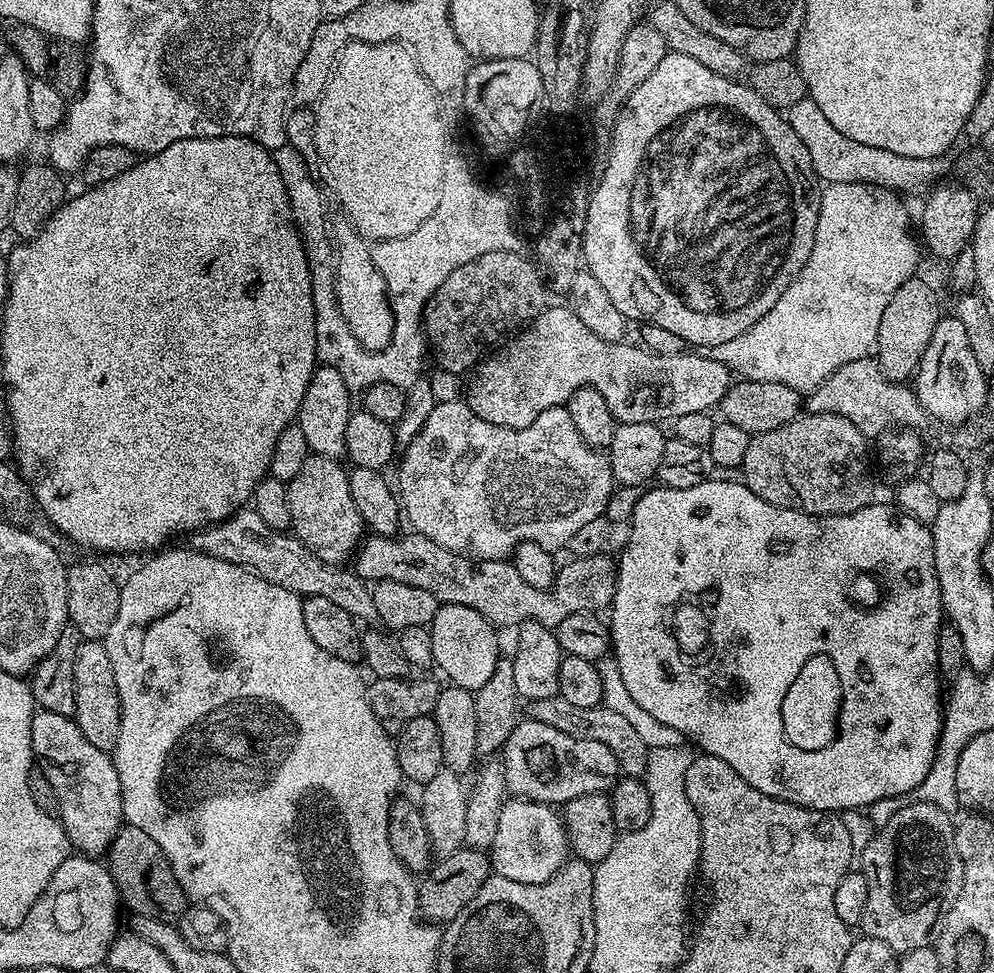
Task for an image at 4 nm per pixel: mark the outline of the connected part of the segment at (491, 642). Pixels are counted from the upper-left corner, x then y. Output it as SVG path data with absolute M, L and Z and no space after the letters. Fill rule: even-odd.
M441 604L434 614L430 625L434 642L434 665L441 668L449 676L451 683L458 688L467 688L475 693L494 674L494 666L502 658L500 640L497 629L478 610L470 610L470 606L457 604Z

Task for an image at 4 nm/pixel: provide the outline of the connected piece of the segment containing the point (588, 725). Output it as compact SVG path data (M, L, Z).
M559 694L550 698L533 700L527 705L526 712L531 719L546 722L546 726L554 726L554 730L562 730L562 734L570 734L570 738L586 738L590 742L602 742L618 758L620 770L624 776L643 777L648 765L649 745L644 745L644 736L632 725L628 716L623 716L616 708L608 708L604 704L598 706L573 706Z

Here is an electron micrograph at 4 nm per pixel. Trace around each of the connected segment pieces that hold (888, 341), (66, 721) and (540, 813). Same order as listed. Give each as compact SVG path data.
M920 279L902 282L902 286L894 290L894 298L890 298L886 311L882 314L882 326L878 326L874 356L879 360L882 374L886 374L888 380L904 382L915 373L922 354L926 354L926 346L930 346L934 326L938 326L942 315L935 290Z
M33 711L30 738L35 767L46 774L46 782L58 794L58 819L64 825L69 845L80 854L107 853L116 831L125 823L122 782L118 782L111 755L90 746L73 717L53 712Z
M523 798L505 799L502 810L498 814L498 831L494 834L490 859L495 875L510 878L514 882L541 884L554 878L554 874L560 871L570 859L568 831L564 828L563 815L551 804L539 804Z

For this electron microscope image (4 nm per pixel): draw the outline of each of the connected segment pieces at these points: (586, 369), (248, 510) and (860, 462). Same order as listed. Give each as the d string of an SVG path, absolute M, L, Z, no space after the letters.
M545 307L544 312L533 320L527 328L515 333L507 342L501 343L491 354L485 355L484 359L476 365L471 373L470 379L466 384L466 402L470 406L470 410L474 410L474 414L478 414L478 418L482 418L486 422L490 422L494 426L506 426L507 428L525 428L530 426L530 422L534 422L534 418L538 418L538 414L542 414L542 410L550 410L567 405L571 398L579 388L594 388L602 394L602 398L606 398L606 406L610 406L610 414L621 424L629 424L630 422L671 422L677 420L682 414L694 414L695 412L712 412L719 405L720 400L728 392L728 388L734 382L734 373L727 368L722 362L714 362L714 358L710 358L707 354L695 356L695 351L685 350L674 354L673 356L663 356L657 352L650 352L643 347L637 346L632 342L606 342L602 338L598 338L598 334L594 334L594 330L582 322L582 318L578 318L578 314L574 314L571 307L564 308Z
M245 506L209 528L193 531L191 536L191 547L197 552L249 568L266 578L266 582L274 582L274 586L282 586L282 590L290 590L298 597L326 598L342 606L342 610L356 617L357 621L364 623L365 620L365 625L372 626L378 621L369 581L363 580L351 567L322 562L310 554L310 550L306 550L304 543L295 535L270 530L270 526L266 526L266 522L262 522L260 515L251 507Z
M801 414L795 420L786 422L786 426L778 426L778 430L766 430L752 437L750 450L746 450L742 465L742 482L754 490L758 498L779 508L808 512L812 516L850 514L874 500L872 480L868 477L868 444L858 426L846 418L838 418L838 414Z

